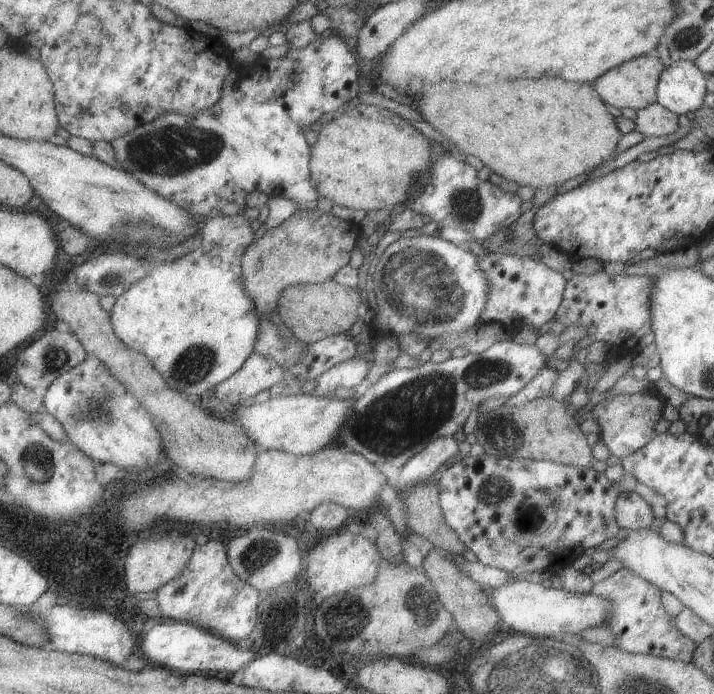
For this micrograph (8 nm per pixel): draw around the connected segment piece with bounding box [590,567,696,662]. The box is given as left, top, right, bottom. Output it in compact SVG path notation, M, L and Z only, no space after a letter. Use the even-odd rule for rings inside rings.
M621 567L608 578L593 584L590 593L611 600L611 620L605 622L604 626L613 632L613 646L628 653L652 654L679 662L692 662L696 644L677 630L674 617L663 610L661 591L657 586L639 578L632 570Z

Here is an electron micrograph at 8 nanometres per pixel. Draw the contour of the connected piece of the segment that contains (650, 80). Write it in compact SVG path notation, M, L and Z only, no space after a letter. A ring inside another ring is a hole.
M654 53L641 55L610 68L595 80L594 88L603 94L605 104L611 104L615 108L633 108L636 111L656 102L656 84L663 69L662 62Z

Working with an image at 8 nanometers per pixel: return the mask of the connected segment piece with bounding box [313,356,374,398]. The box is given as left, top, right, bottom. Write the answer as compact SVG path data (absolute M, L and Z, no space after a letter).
M357 356L353 360L347 360L333 366L331 370L327 370L318 378L313 394L334 398L335 392L339 388L361 390L369 372L371 372L373 363L373 361L367 362L365 358Z

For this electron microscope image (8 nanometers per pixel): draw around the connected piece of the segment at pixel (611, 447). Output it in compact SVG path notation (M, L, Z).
M646 393L635 394L605 394L604 400L595 406L588 405L586 412L599 426L599 438L605 444L611 455L618 460L633 454L638 448L645 446L654 433L654 425L662 417L663 404L659 398Z

